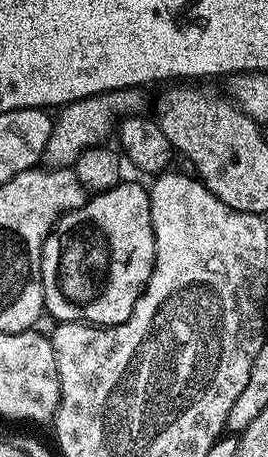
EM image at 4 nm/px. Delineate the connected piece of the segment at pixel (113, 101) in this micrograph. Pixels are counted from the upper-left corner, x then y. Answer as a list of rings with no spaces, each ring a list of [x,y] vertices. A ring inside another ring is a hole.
[[[123,87],[117,91],[108,91],[104,95],[93,95],[75,103],[67,103],[54,119],[54,128],[46,146],[45,162],[51,168],[70,167],[80,157],[80,153],[103,146],[109,140],[106,138],[115,134],[123,117],[139,114],[143,110],[142,94],[141,90],[133,87]]]

